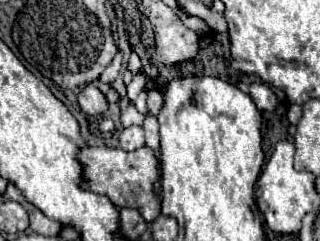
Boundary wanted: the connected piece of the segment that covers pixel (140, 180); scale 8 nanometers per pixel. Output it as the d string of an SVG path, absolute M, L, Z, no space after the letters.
M147 146L127 152L121 148L81 148L77 160L83 166L83 176L79 186L83 190L107 196L117 208L135 208L141 212L145 222L151 222L159 216L161 204L153 192L153 182L159 178L159 166Z

